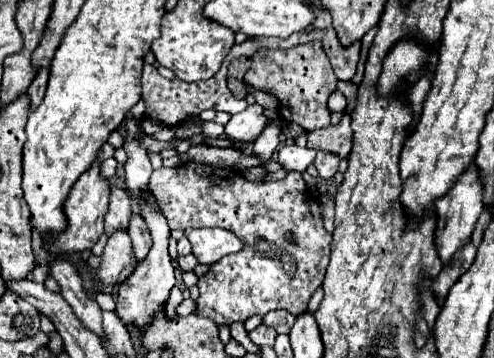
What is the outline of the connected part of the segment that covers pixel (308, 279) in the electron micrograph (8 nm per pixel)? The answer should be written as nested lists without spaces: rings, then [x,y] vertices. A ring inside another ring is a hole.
[[[185,163],[173,169],[155,169],[149,181],[151,193],[157,197],[171,231],[173,229],[193,229],[193,227],[223,227],[233,231],[245,245],[239,253],[223,257],[217,265],[199,279],[199,315],[213,319],[217,325],[231,325],[235,321],[245,323],[251,315],[265,315],[275,309],[285,309],[293,315],[301,315],[311,295],[321,287],[325,277],[325,267],[329,263],[331,233],[325,231],[319,203],[309,195],[301,173],[287,173],[287,177],[271,183],[255,183],[243,179],[235,169],[217,169],[199,163]],[[285,233],[295,233],[295,243],[285,239]]]

